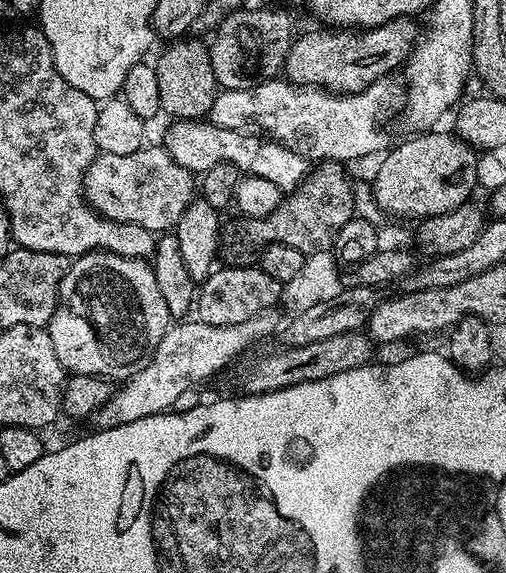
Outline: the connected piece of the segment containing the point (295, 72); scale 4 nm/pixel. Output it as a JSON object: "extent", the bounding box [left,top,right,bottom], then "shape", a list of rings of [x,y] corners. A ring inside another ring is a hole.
{"extent":[283,17,418,93],"shape":[[[412,17],[391,19],[367,29],[320,29],[297,34],[284,62],[283,74],[301,87],[322,87],[333,93],[351,93],[369,87],[378,79],[391,76],[396,66],[411,55],[418,38],[417,20]],[[368,51],[380,51],[380,59],[371,59]]]}

